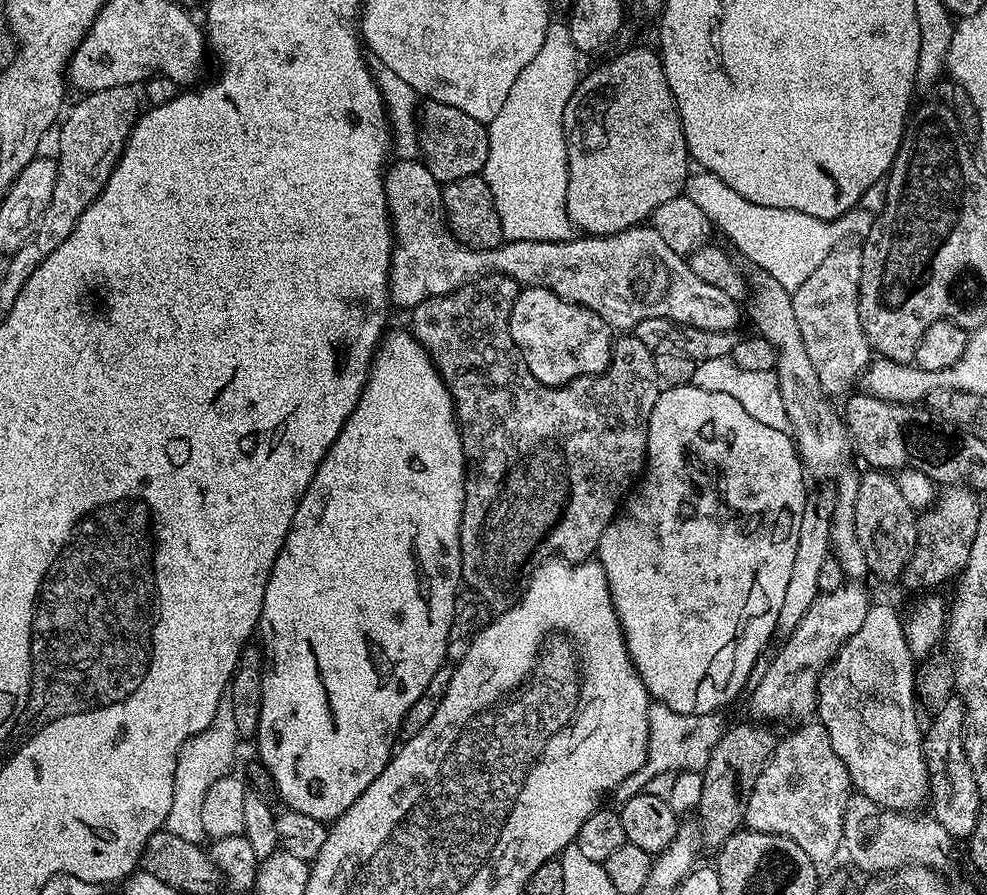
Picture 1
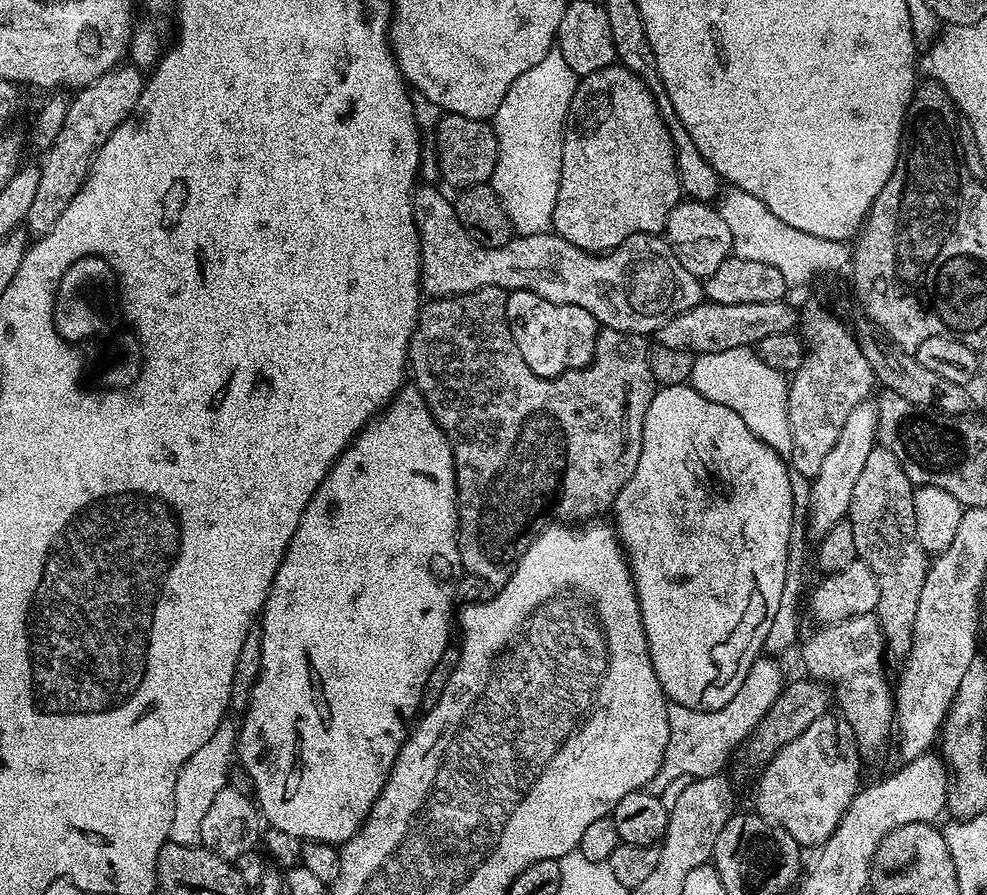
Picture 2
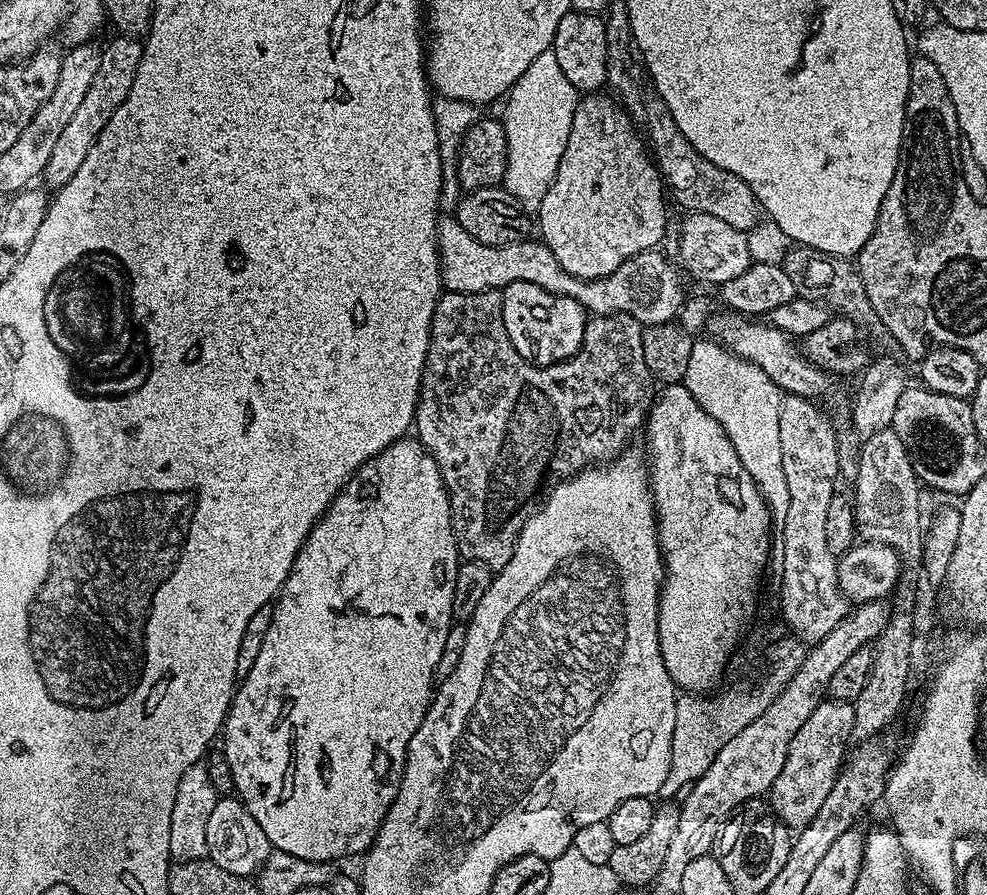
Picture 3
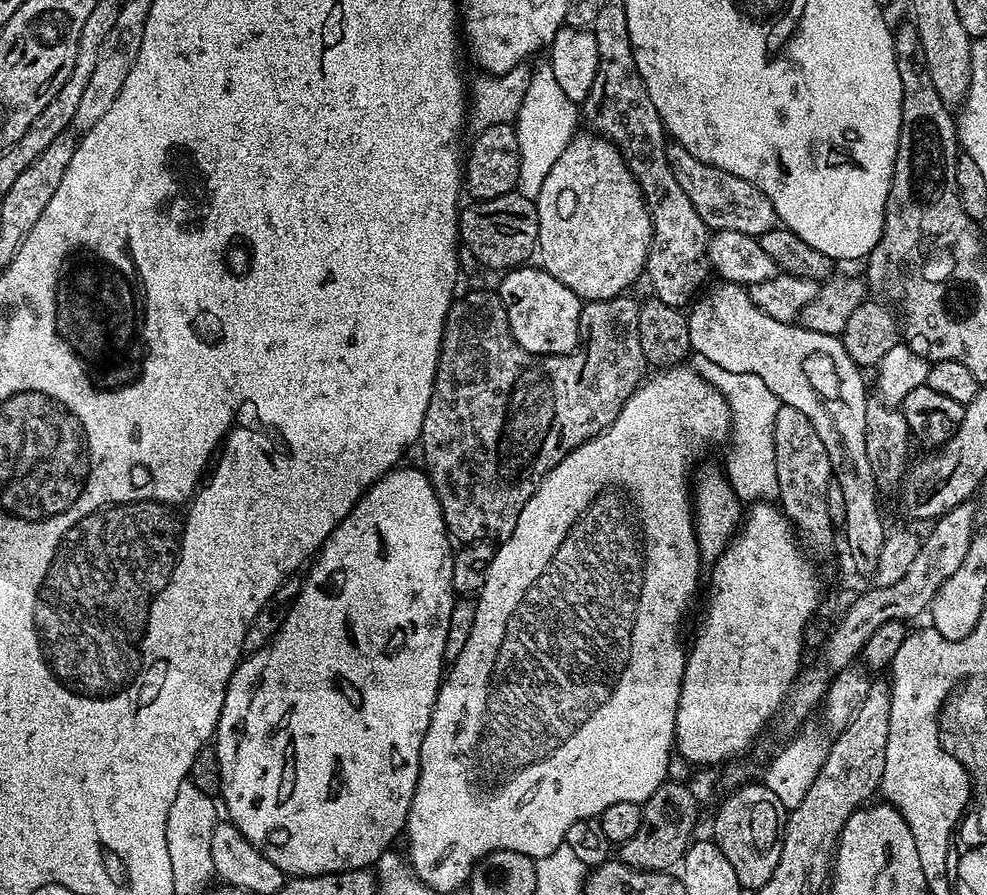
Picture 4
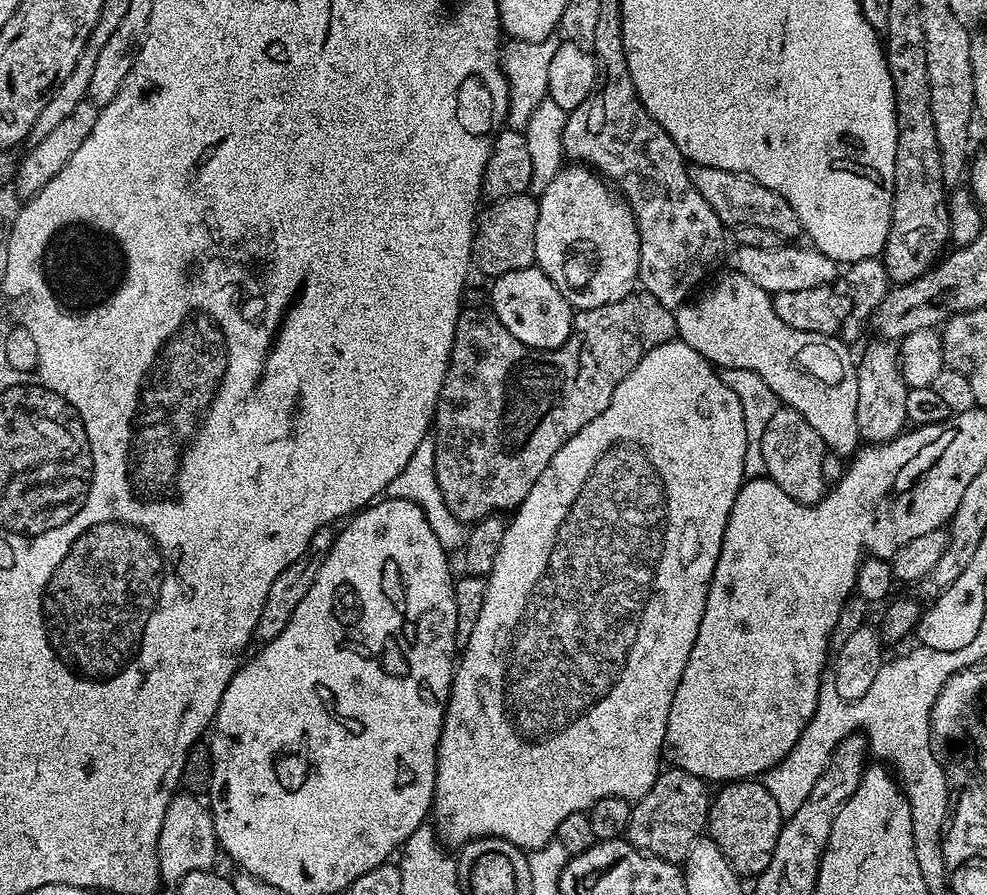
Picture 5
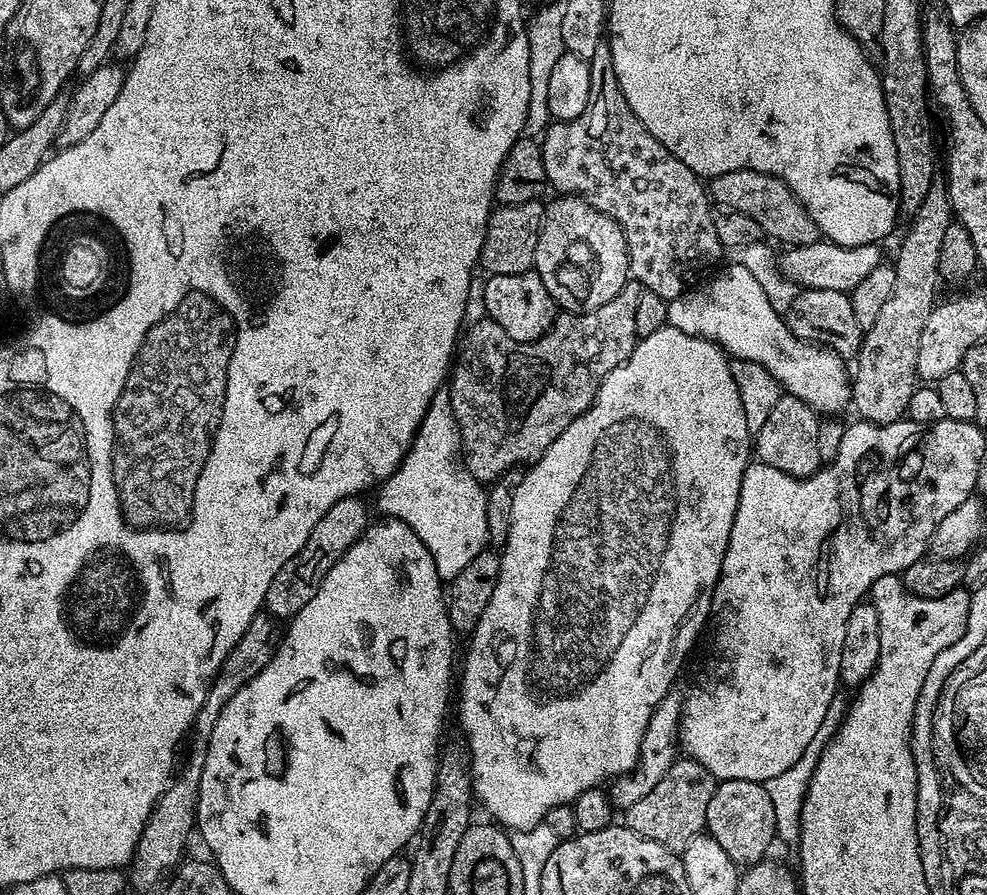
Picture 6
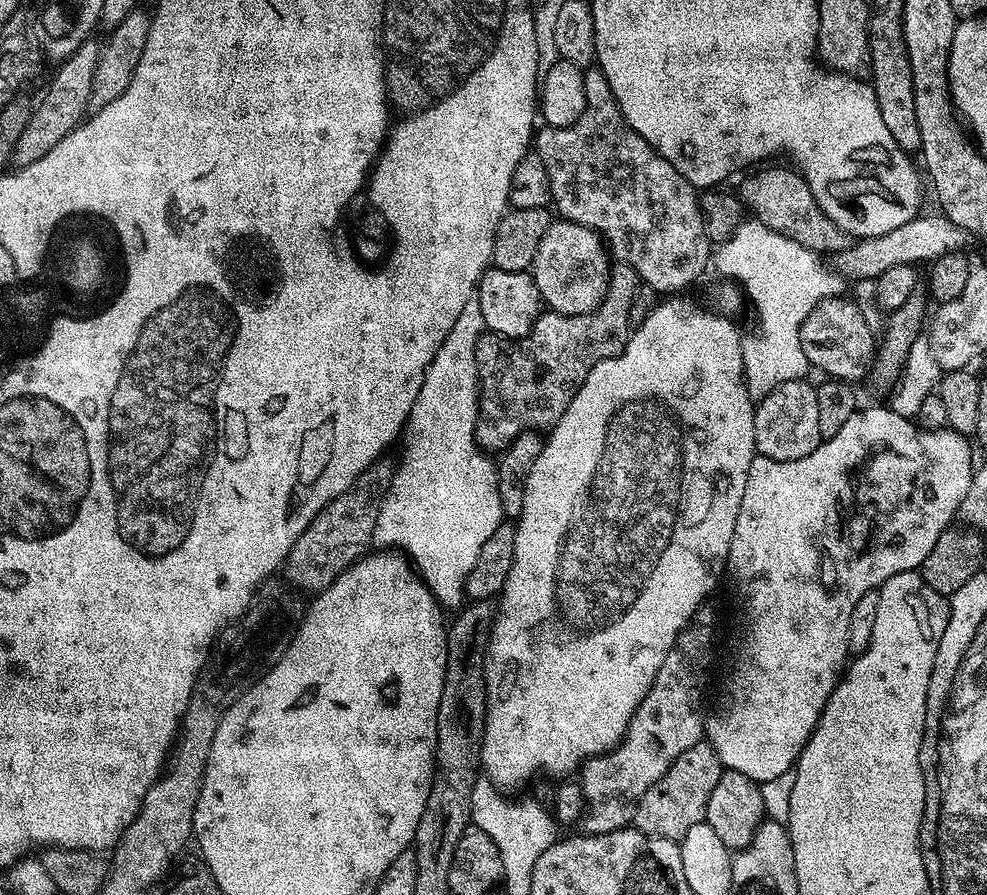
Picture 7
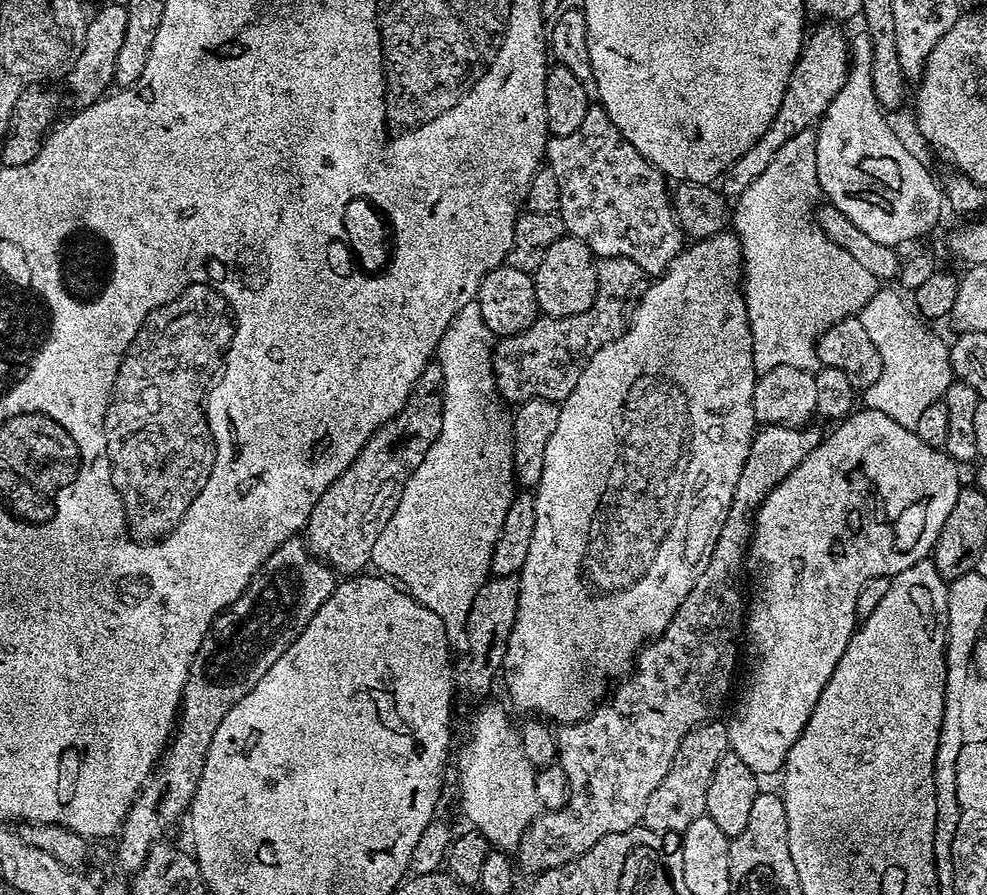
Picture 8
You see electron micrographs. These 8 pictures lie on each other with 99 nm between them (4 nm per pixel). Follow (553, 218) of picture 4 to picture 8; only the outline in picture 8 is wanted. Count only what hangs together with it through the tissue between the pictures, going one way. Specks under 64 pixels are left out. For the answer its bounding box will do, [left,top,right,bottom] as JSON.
[534,234,596,316]

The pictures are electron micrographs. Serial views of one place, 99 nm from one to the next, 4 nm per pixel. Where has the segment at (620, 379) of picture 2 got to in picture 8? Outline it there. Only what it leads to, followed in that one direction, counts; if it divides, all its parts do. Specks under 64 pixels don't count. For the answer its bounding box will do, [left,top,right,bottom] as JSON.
[492,256,642,406]

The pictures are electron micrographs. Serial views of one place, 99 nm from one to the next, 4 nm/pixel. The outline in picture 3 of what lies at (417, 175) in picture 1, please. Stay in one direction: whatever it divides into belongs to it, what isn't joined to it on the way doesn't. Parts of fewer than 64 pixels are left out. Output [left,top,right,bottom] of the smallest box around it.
[436,214,686,326]

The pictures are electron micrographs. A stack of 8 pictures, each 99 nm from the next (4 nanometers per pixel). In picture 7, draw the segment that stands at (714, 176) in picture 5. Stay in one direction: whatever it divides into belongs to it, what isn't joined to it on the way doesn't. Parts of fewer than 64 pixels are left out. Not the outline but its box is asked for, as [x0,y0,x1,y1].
[738,166,849,254]

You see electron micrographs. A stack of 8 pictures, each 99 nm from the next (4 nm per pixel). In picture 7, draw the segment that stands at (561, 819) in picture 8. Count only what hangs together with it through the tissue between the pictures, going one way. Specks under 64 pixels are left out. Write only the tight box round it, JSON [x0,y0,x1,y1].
[578,606,716,836]

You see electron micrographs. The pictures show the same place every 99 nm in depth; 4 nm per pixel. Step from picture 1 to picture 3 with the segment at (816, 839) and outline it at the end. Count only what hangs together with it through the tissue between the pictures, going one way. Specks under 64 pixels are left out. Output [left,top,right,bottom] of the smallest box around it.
[770,699,856,830]

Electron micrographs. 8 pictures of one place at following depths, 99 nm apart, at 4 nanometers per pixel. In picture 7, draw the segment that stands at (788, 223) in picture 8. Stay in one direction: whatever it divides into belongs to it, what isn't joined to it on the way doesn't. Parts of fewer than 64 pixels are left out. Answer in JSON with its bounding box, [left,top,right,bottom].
[714,218,846,402]

